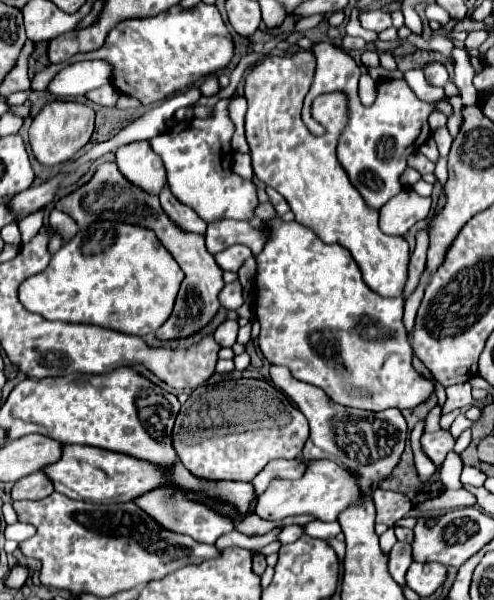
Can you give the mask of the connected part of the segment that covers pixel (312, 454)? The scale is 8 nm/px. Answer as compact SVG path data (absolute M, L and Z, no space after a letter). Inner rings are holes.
M271 365L269 373L275 387L287 393L297 403L301 413L309 419L311 435L303 447L305 459L309 461L331 459L341 467L351 469L361 479L363 493L371 493L369 483L391 473L393 467L399 463L399 457L405 449L405 439L407 439L407 423L399 409L385 409L375 413L375 411L341 407L339 403L333 403L325 395L325 391L311 387L309 383L303 383L299 379L293 379L287 367Z

